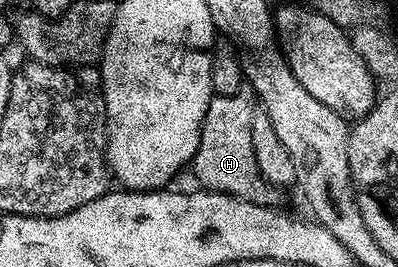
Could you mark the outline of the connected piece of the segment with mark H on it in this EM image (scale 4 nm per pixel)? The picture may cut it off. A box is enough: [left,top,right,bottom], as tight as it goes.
[191,90,271,203]

